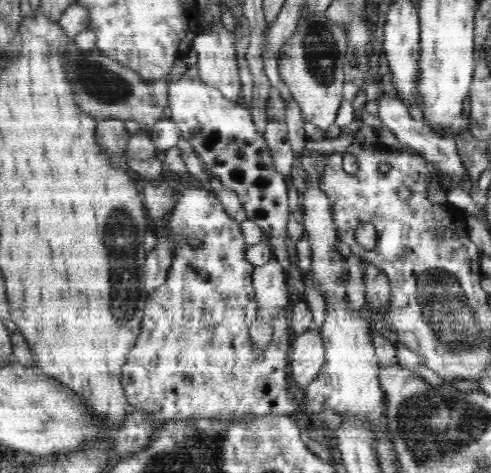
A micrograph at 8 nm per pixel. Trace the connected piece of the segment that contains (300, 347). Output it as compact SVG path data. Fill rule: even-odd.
M322 330L307 331L305 334L298 336L291 345L291 364L290 371L293 373L293 383L298 388L306 388L316 376L320 373L322 366L326 362L326 353L324 341L322 341Z

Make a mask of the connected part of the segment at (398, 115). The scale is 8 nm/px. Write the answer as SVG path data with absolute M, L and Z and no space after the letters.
M385 94L385 96L382 96L382 98L377 101L377 104L377 117L383 122L383 124L388 126L391 132L396 135L396 138L398 138L402 144L406 144L411 149L414 149L427 161L432 162L436 169L450 176L451 182L456 183L456 188L463 188L464 169L466 168L463 167L462 161L460 161L460 155L458 155L458 151L456 150L454 139L438 136L423 119L413 119L408 111L409 108L395 97L392 98L392 96Z

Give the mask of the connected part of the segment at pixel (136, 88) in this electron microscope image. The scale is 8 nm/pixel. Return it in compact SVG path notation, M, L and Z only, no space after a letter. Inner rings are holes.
M73 39L63 52L62 66L66 80L72 86L77 107L82 110L82 113L93 114L100 121L103 119L134 120L141 124L146 134L158 120L167 117L169 104L167 82L170 79L180 78L188 70L186 63L178 59L170 72L164 74L162 78L144 82L140 74L122 66L117 60L104 56L97 47L82 50Z

